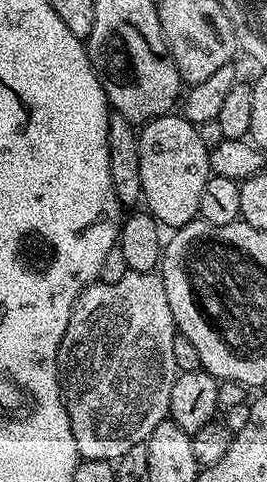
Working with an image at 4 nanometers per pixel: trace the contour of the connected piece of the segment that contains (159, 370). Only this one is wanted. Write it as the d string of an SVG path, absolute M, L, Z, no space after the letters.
M127 273L117 284L107 284L101 281L94 281L79 293L75 301L73 312L69 316L69 324L65 328L65 336L59 345L59 372L61 375L61 389L63 401L67 404L67 415L73 428L73 440L77 440L77 452L83 460L105 460L114 463L129 448L141 446L146 443L148 436L170 415L169 395L173 392L176 369L173 360L173 336L176 333L173 312L169 312L169 296L165 296L165 284L158 273L133 274Z

